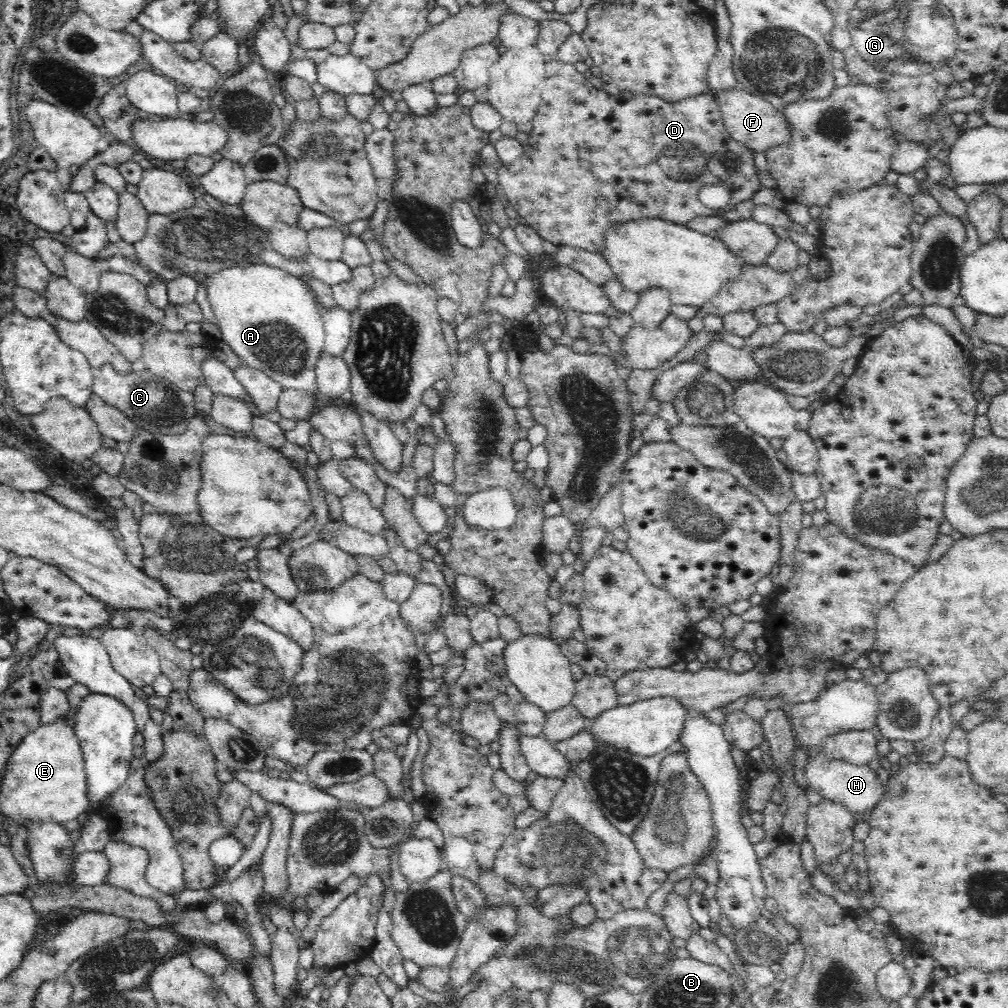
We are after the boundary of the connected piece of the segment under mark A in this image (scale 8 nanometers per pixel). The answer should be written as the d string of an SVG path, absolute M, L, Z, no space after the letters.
M257 264L257 265L247 265L244 266L232 266L230 268L224 268L219 270L217 273L214 273L210 282L206 285L207 287L207 298L209 300L210 306L215 314L217 325L222 331L221 340L228 344L230 348L238 355L242 360L243 364L254 368L256 370L261 370L265 372L272 381L275 381L282 387L282 389L294 389L294 390L304 390L314 393L316 397L322 398L317 388L316 373L314 368L318 359L324 355L324 344L325 344L325 328L323 327L323 320L321 310L322 307L317 300L315 292L308 286L307 282L303 281L300 278L296 278L291 274L288 274L285 270L280 268L274 268L274 266L266 264Z

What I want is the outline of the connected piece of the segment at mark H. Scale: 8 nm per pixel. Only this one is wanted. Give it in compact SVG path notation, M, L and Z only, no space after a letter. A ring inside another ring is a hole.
M823 751L806 762L805 773L809 789L816 790L823 799L843 804L858 819L864 818L864 812L871 811L884 794L884 785L869 765L853 765L844 760L834 760Z

